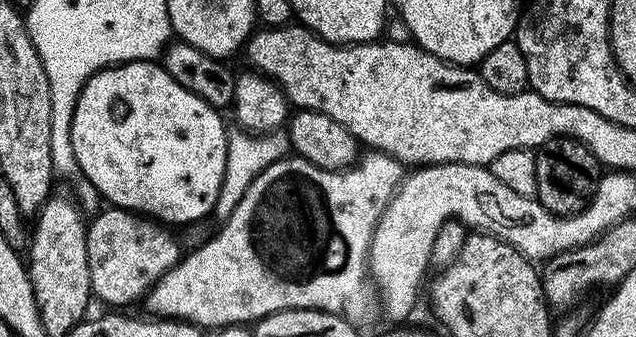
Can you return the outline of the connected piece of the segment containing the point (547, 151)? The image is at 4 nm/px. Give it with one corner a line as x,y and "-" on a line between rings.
552,138
536,151
536,199
552,214
577,214
593,198
597,183
601,181
603,167
586,146
574,138

